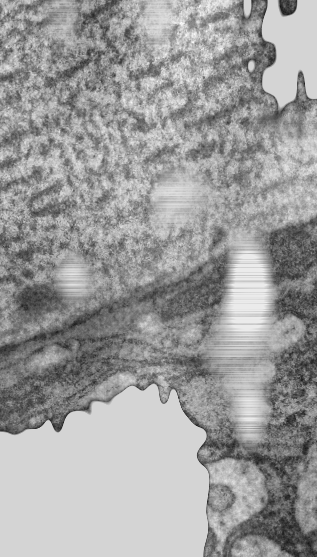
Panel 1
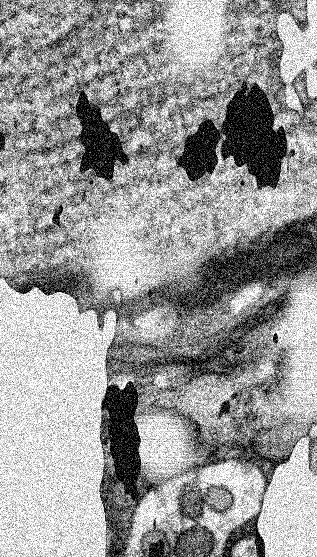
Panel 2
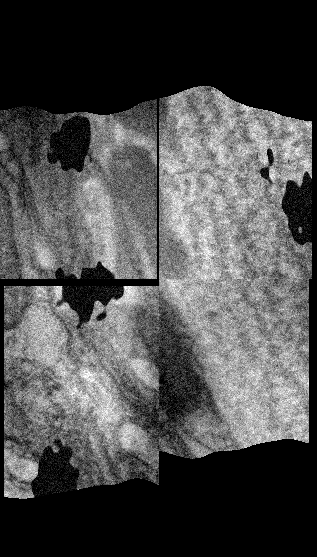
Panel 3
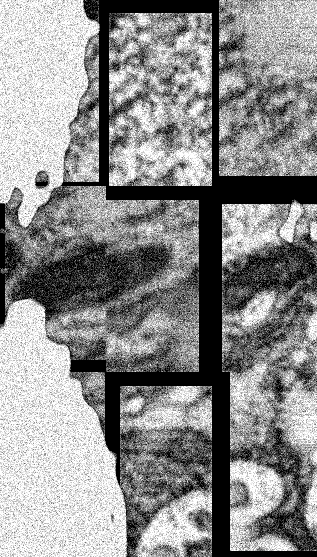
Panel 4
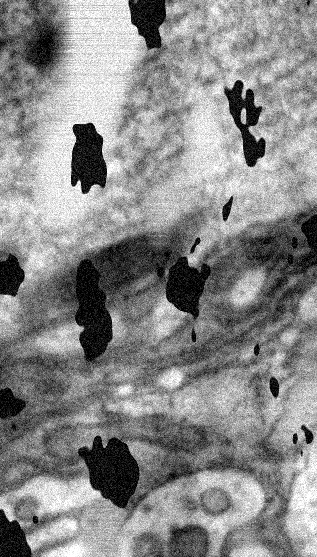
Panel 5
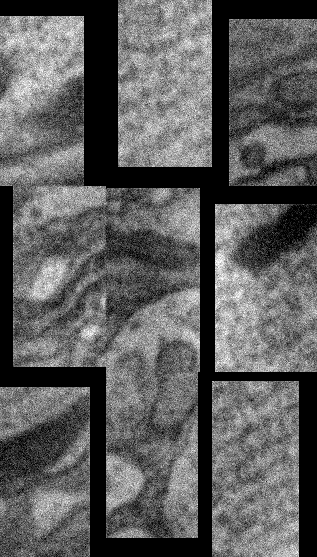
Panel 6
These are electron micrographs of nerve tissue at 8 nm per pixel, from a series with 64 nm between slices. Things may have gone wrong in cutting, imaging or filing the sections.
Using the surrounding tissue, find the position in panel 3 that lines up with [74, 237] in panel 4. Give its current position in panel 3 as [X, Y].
[182, 207]

